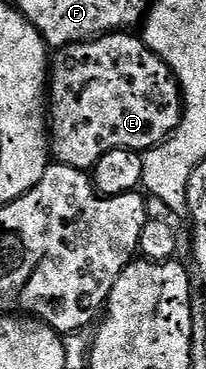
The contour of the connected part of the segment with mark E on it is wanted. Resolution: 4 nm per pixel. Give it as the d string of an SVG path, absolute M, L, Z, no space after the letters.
M109 33L97 35L95 39L83 39L80 43L71 43L55 52L50 63L50 155L55 162L65 163L80 171L88 171L106 153L114 149L130 149L141 153L149 151L159 143L164 142L178 129L180 120L184 117L184 101L180 94L180 85L172 76L172 70L167 67L157 55L144 44L143 38L132 36L132 33Z

